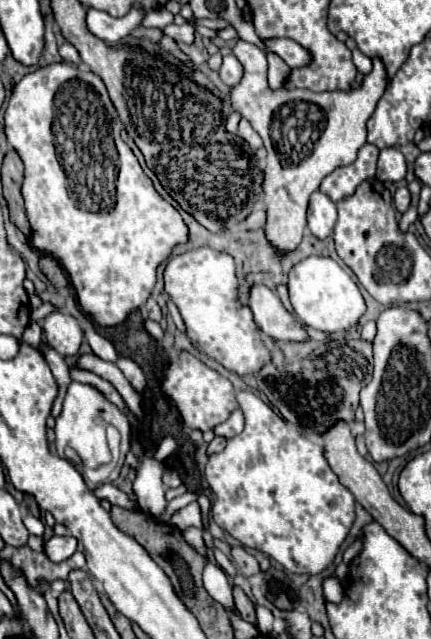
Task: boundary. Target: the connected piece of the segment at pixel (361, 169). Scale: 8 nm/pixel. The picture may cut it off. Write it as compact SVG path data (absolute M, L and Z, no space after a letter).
M371 144L361 146L357 160L353 164L333 170L321 182L321 192L327 194L333 202L339 202L339 200L355 194L355 190L361 182L365 182L367 178L375 178L377 156L379 156L377 146L371 146Z

